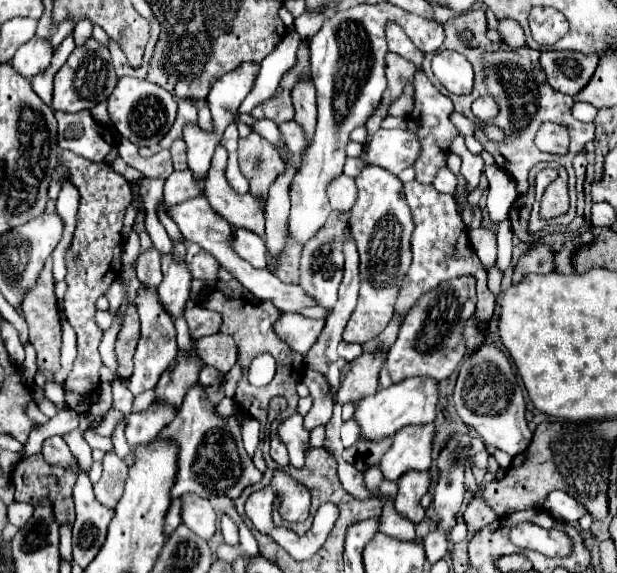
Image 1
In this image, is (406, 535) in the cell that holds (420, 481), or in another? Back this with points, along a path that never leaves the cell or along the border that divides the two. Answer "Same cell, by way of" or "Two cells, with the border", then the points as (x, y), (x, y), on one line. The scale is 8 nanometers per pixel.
Two cells, with the border (393, 499), (394, 508), (397, 510), (397, 513), (399, 515), (402, 515), (402, 518), (410, 519), (410, 522), (413, 522), (415, 525)

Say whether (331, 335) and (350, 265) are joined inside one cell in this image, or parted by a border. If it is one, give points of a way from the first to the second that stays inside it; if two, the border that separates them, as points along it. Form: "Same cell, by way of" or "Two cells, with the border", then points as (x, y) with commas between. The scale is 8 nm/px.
Same cell, by way of (354, 285)

